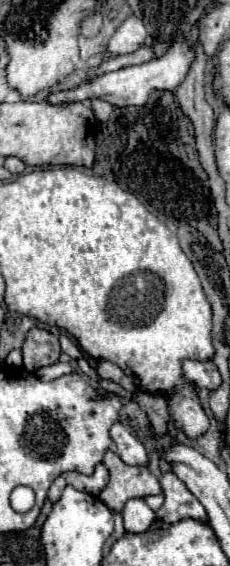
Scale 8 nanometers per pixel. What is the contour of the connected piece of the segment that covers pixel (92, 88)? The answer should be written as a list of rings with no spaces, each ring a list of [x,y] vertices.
[[[195,27],[189,35],[185,35],[183,41],[177,39],[177,43],[173,43],[173,47],[169,47],[169,51],[161,59],[153,59],[153,61],[143,63],[143,65],[125,67],[125,69],[119,69],[119,71],[113,71],[113,73],[97,75],[95,79],[83,81],[75,89],[49,93],[45,97],[45,101],[51,103],[51,105],[69,105],[69,103],[83,103],[83,101],[91,101],[91,99],[105,99],[111,105],[119,105],[119,107],[141,107],[145,103],[149,91],[153,91],[153,89],[175,91],[179,87],[179,83],[185,79],[185,75],[189,71],[189,65],[191,65],[191,61],[195,57],[193,45],[197,41],[199,41],[199,31]]]

